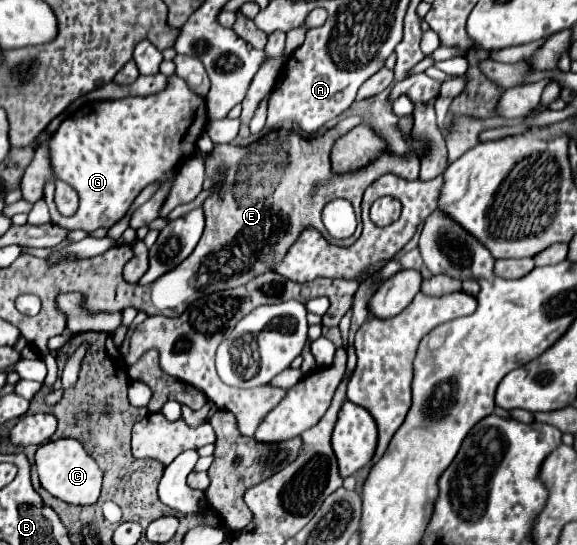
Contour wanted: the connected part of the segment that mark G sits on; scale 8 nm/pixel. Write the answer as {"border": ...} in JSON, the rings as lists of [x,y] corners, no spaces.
{"border":[[[171,74],[167,76],[167,86],[161,92],[149,94],[149,96],[129,96],[121,100],[97,100],[97,102],[87,102],[79,114],[71,112],[61,126],[53,132],[49,138],[51,146],[51,168],[53,176],[57,180],[63,180],[77,188],[79,194],[79,210],[75,216],[65,218],[57,212],[53,194],[55,194],[55,184],[49,180],[43,188],[43,198],[49,206],[51,212],[51,222],[59,224],[61,228],[67,230],[85,230],[93,232],[97,228],[111,228],[117,224],[131,208],[133,200],[139,196],[139,192],[157,182],[165,184],[167,180],[173,178],[175,170],[195,154],[195,144],[201,132],[207,126],[207,110],[205,110],[205,98],[197,96],[195,92],[189,90],[185,80],[179,76]]]}

